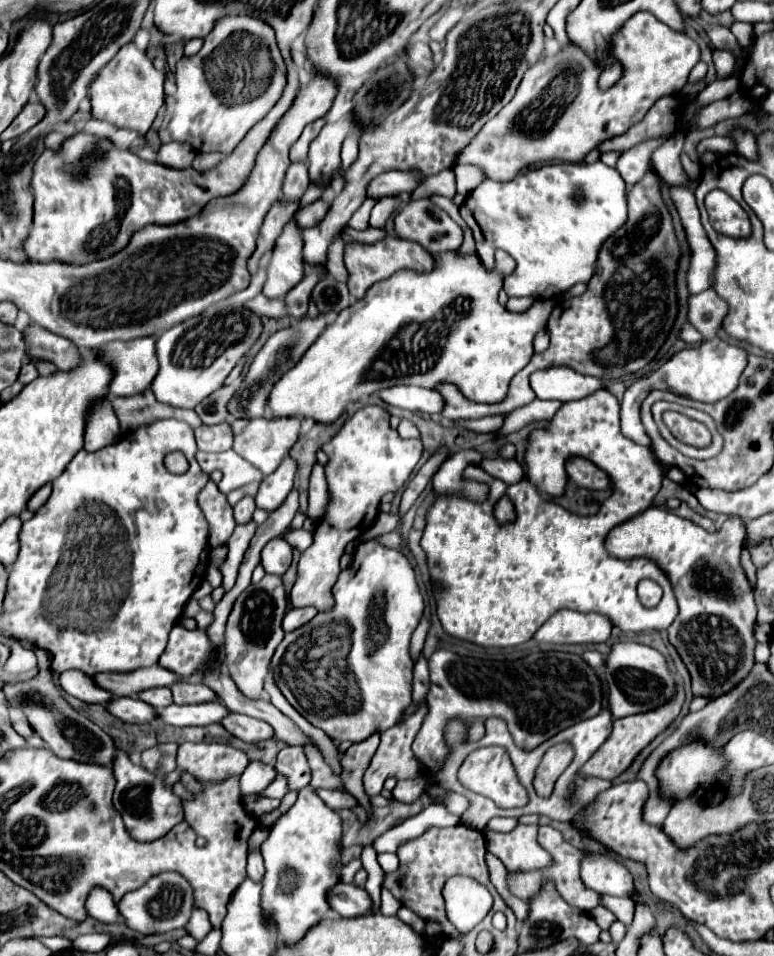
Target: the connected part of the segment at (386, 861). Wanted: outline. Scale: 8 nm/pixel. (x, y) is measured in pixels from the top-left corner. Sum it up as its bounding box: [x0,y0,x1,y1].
[377,853,399,873]

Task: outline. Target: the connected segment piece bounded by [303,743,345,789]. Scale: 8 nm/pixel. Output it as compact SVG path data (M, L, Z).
M313 743L303 745L303 751L305 751L309 767L311 767L311 783L309 783L311 787L315 787L315 789L319 789L319 787L323 787L323 789L345 789L341 779L337 775L333 775L331 769L325 765L319 749Z

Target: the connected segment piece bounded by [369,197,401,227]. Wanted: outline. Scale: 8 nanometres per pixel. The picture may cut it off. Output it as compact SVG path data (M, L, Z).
M383 197L383 199L379 199L379 201L377 201L377 205L375 205L375 207L373 207L373 211L371 211L369 225L371 225L371 227L383 227L383 225L385 225L385 221L389 219L391 211L393 211L393 209L397 209L399 205L401 205L401 201L399 201L399 199L395 199L395 197Z

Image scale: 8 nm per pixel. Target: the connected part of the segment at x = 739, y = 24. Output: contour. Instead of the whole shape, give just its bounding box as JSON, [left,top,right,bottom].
[731,21,753,47]

